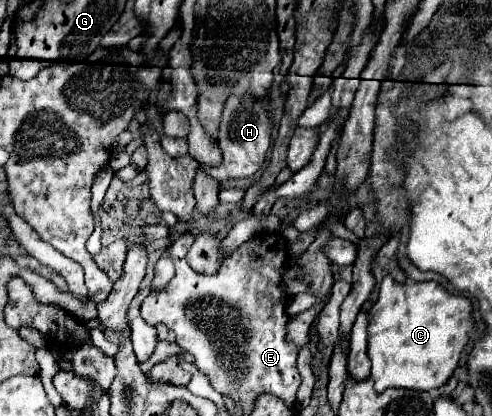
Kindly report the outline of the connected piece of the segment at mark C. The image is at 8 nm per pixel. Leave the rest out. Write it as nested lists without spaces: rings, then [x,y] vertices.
[[[385,275],[367,329],[375,391],[381,393],[387,387],[429,391],[445,385],[459,365],[471,331],[475,331],[475,321],[471,303],[465,297],[447,293],[435,281],[399,285],[391,275]]]

